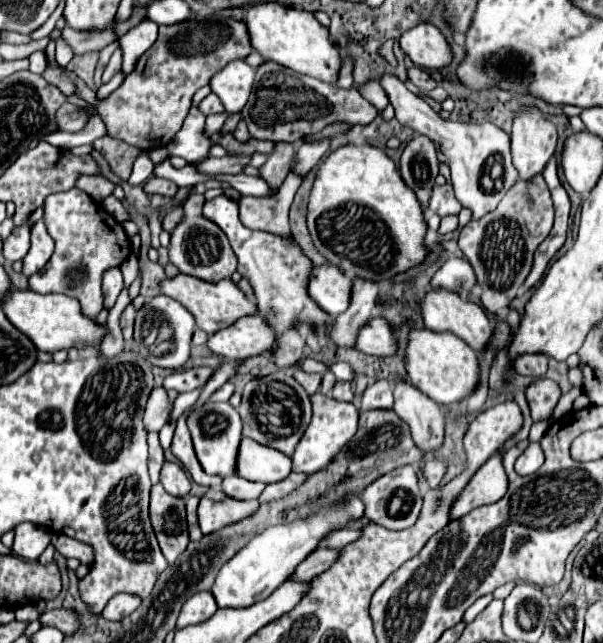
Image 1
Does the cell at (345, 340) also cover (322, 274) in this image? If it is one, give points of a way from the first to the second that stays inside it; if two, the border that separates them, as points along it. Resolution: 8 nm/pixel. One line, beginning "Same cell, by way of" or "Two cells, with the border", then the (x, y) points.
Two cells, with the border (334, 318), (337, 317), (337, 315), (344, 313), (349, 308), (349, 303), (352, 299), (351, 278)

